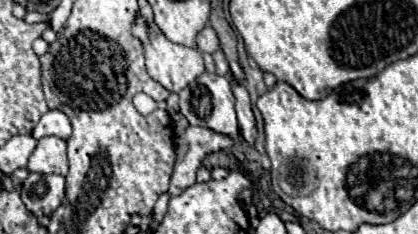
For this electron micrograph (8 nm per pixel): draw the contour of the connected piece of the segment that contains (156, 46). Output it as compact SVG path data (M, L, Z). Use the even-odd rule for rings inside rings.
M143 16L135 18L131 32L143 44L143 54L145 54L149 76L153 80L157 80L161 86L165 86L169 92L181 92L187 84L195 82L195 78L205 72L203 58L201 58L201 52L197 48L187 48L187 46L175 44L175 42L169 42L157 28L149 26Z

